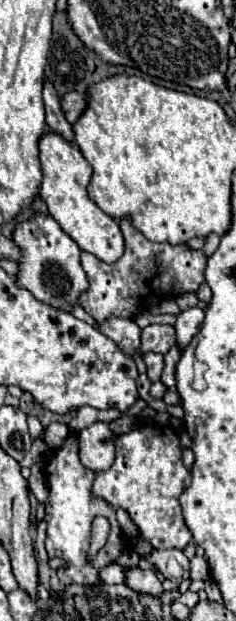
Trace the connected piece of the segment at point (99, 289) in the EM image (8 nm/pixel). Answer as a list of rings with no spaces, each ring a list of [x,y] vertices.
[[[128,216],[120,220],[120,228],[124,234],[124,254],[118,262],[106,264],[96,256],[90,256],[90,252],[80,254],[82,268],[88,278],[88,290],[80,294],[78,302],[98,322],[104,322],[112,316],[134,318],[166,298],[176,298],[184,292],[196,292],[200,284],[206,282],[204,270],[208,258],[202,250],[192,250],[188,244],[172,246],[150,242],[132,226],[132,220]]]

